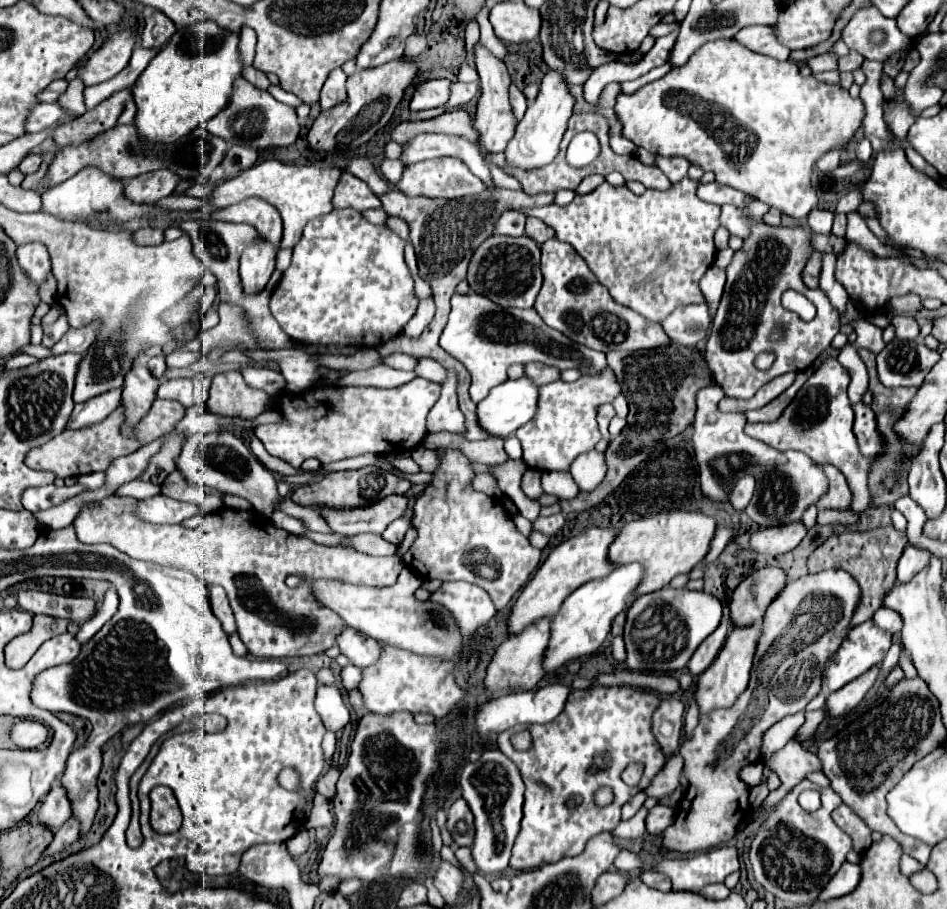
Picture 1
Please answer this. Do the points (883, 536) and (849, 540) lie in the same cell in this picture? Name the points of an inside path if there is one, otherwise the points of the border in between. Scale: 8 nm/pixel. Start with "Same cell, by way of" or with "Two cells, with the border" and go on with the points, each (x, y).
Same cell, by way of (866, 536)

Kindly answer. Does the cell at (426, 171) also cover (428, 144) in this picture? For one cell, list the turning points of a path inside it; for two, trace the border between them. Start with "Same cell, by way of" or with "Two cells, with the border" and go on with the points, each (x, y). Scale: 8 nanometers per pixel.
Two cells, with the border (405, 164), (438, 160), (442, 157), (453, 157), (462, 160), (471, 169), (471, 172), (483, 181), (487, 188)

